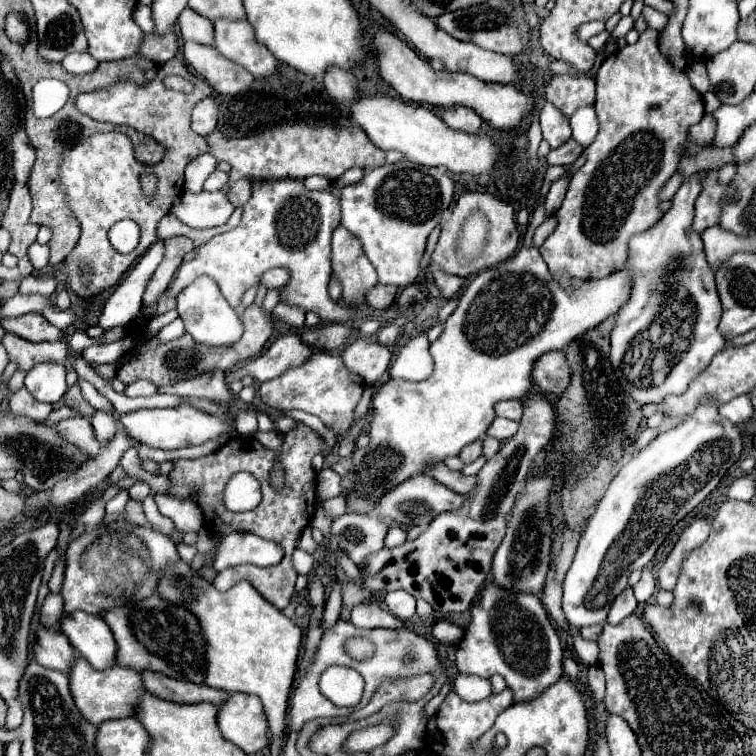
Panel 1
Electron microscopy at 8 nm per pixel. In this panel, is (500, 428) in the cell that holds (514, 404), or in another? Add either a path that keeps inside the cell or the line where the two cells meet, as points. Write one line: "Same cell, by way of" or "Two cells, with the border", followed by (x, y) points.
Two cells, with the border (497, 416), (505, 417), (506, 419), (511, 419), (515, 422), (519, 422)

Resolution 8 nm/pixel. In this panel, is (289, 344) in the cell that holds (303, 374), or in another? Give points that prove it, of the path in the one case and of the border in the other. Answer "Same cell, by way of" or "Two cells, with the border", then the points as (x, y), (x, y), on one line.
Two cells, with the border (258, 383), (275, 379), (292, 365), (302, 364), (311, 356), (312, 350)

